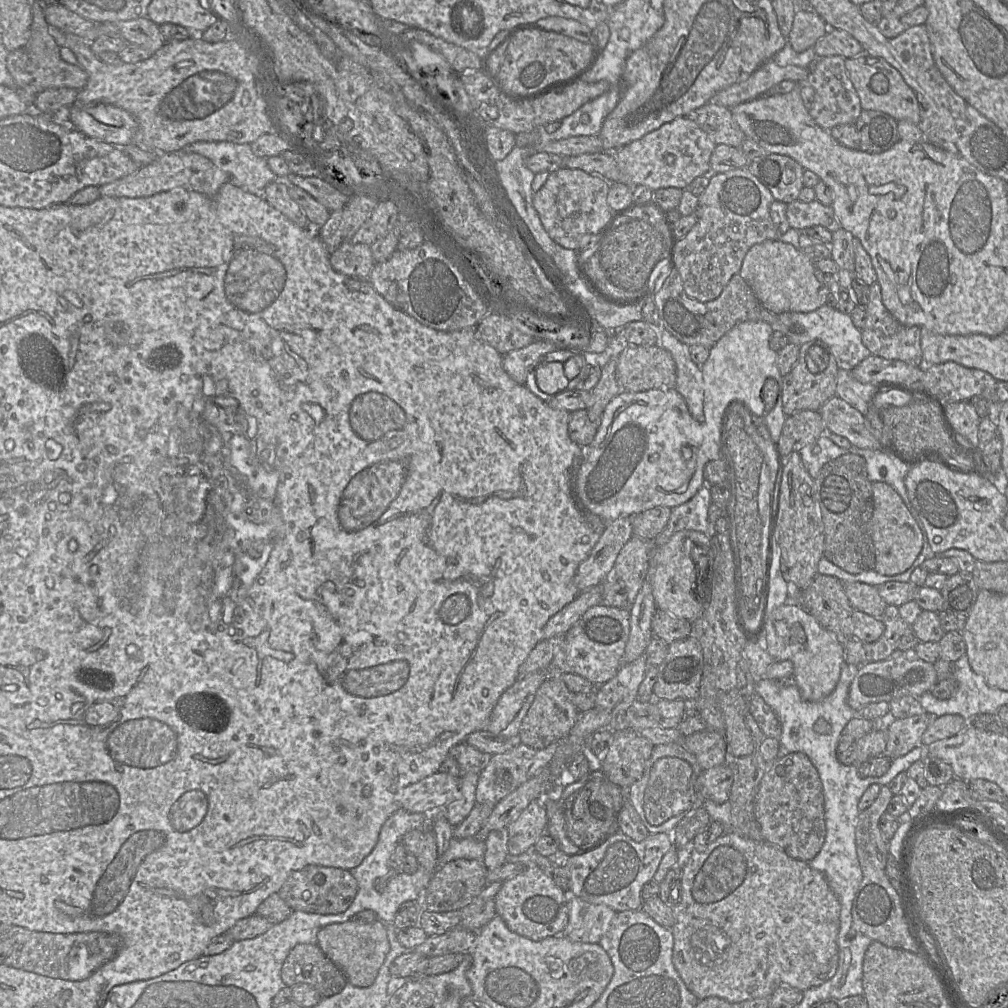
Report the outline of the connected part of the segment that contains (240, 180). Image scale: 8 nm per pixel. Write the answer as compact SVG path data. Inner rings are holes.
M197 141L185 149L210 159L230 176L232 184L254 195L262 196L267 185L277 179L267 159L256 156L251 144Z

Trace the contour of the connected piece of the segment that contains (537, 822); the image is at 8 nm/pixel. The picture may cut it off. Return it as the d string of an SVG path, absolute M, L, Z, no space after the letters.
M534 800L509 825L508 851L520 855L534 848L538 839L546 833L548 825L544 800Z

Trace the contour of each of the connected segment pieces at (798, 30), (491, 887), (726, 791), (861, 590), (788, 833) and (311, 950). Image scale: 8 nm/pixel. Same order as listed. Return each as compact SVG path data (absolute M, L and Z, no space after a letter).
M798 8L787 41L796 52L813 48L828 31L826 22L812 9Z
M503 881L488 883L479 895L462 911L461 926L479 932L496 915L495 898Z
M723 764L703 771L696 778L696 791L705 800L722 804L728 801L732 784L733 772Z
M859 582L844 584L847 598L855 610L881 618L887 604L879 595L877 587Z
M795 752L768 764L756 795L754 814L764 840L778 846L791 858L810 862L819 853L826 836L823 787L807 755Z
M300 943L291 949L281 968L281 979L288 987L308 984L322 998L340 993L348 982L341 968L317 944L309 943Z

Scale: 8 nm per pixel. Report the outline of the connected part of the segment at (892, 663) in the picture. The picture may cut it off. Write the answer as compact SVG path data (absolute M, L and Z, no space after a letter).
M896 650L889 658L860 666L848 692L848 704L858 711L867 704L890 702L895 698L912 696L919 698L938 682L937 672L932 663L925 662L911 652Z

